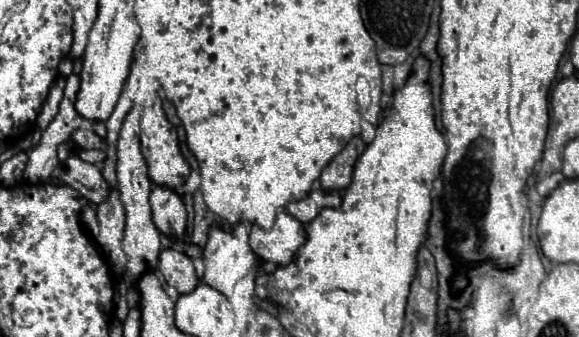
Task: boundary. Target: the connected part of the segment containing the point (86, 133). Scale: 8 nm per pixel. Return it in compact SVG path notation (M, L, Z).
M80 127L72 133L70 137L74 141L76 147L80 149L104 149L104 141L94 133L94 129L90 127Z

